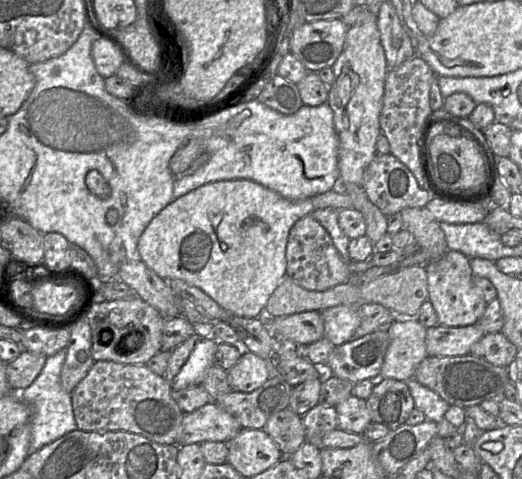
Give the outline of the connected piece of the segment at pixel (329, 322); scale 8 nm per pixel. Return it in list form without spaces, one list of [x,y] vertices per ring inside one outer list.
[[[338,305],[321,312],[324,323],[324,338],[334,346],[350,340],[360,324],[357,306]]]

